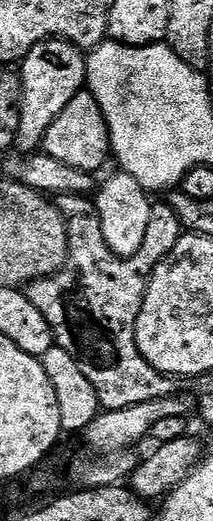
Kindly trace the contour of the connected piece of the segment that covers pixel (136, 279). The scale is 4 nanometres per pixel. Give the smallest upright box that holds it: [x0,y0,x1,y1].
[25,194,185,411]

